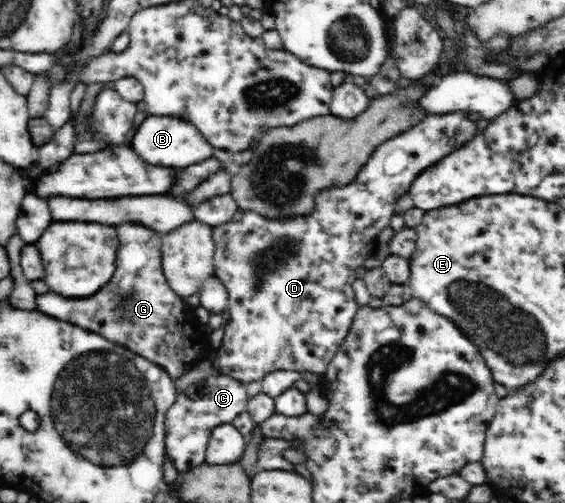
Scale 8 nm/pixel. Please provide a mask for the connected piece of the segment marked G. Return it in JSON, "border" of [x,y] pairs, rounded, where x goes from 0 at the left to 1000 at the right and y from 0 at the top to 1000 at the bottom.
{"border":[[[227,441],[209,447],[205,459],[212,471],[205,543],[177,583],[152,594],[117,594],[87,579],[58,588],[58,602],[67,622],[177,662],[191,678],[274,720],[312,757],[333,730],[368,712],[368,662],[361,664],[358,646],[335,626],[331,598],[297,567],[285,529],[287,465]]]}

